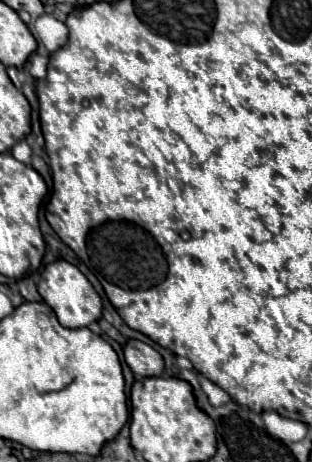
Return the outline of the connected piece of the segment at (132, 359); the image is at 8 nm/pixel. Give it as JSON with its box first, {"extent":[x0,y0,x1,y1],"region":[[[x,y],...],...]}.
{"extent":[123,339,163,377],"region":[[[127,339],[123,347],[123,355],[125,355],[125,363],[131,367],[135,375],[155,377],[163,373],[163,357],[143,341]]]}

